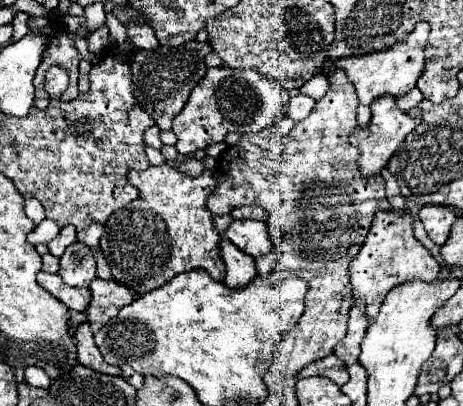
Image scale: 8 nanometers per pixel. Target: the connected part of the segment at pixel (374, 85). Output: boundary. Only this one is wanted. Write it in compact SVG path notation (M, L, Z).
M418 22L414 32L410 34L410 38L402 44L396 44L388 50L376 52L376 54L366 54L360 58L346 58L346 60L338 60L334 66L342 68L346 72L346 76L350 78L350 82L356 88L358 94L358 126L368 126L370 124L370 104L380 98L380 96L404 96L408 94L414 86L418 76L422 74L424 68L424 46L428 40L428 32L430 26L426 22Z

